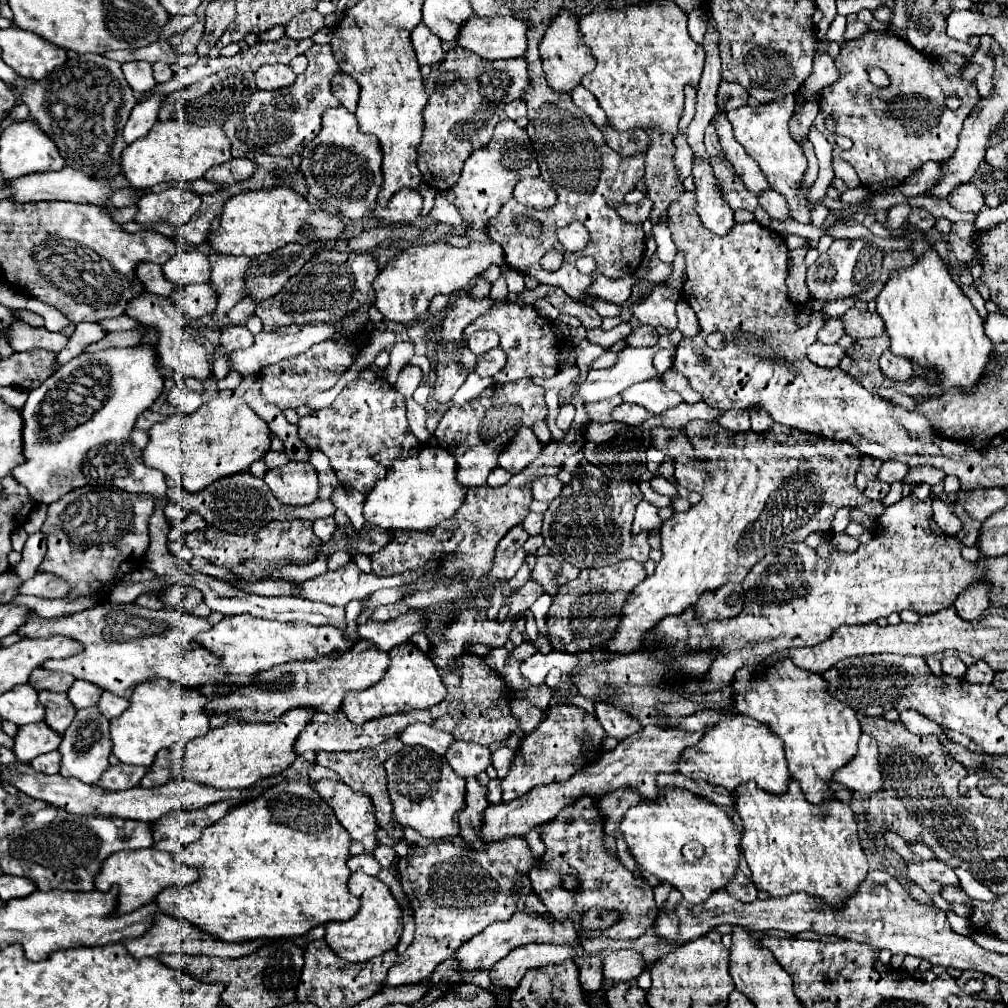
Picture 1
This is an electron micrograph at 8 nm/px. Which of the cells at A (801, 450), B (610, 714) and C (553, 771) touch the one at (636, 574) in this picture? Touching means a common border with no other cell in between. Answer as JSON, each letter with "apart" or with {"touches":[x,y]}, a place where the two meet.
{"A":{"touches":[621,610]},"B":"apart","C":"apart"}

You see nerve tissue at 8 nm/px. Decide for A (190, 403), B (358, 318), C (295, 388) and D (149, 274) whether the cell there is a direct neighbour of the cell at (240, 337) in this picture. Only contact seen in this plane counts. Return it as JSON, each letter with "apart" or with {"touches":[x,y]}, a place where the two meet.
{"A":"apart","B":{"touches":[246,347]},"C":"apart","D":"apart"}

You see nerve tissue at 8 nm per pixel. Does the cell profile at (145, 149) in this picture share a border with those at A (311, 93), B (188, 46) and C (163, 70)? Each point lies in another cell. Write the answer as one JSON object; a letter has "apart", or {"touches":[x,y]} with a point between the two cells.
{"A":{"touches":[228,140]},"B":"apart","C":"apart"}

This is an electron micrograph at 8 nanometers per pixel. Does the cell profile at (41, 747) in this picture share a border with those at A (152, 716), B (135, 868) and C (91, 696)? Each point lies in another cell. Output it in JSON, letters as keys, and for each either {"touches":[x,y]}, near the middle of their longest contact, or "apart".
{"A":"apart","B":"apart","C":"apart"}

